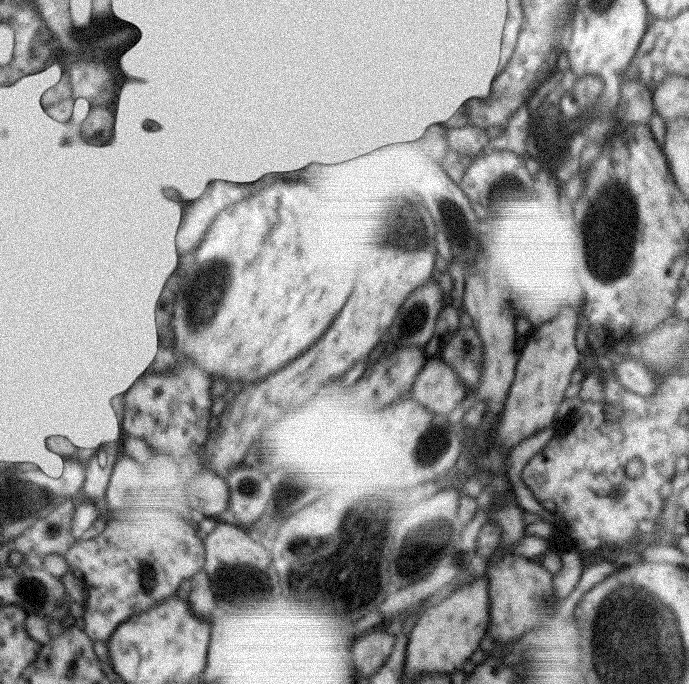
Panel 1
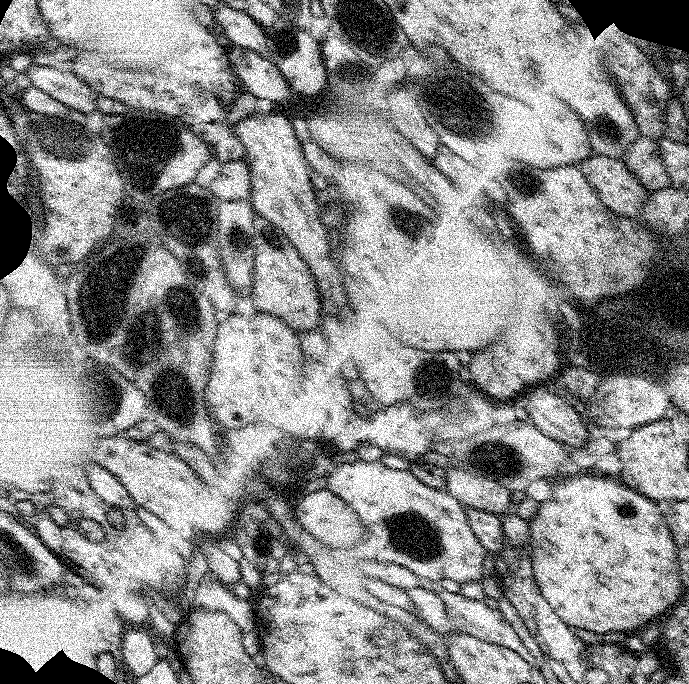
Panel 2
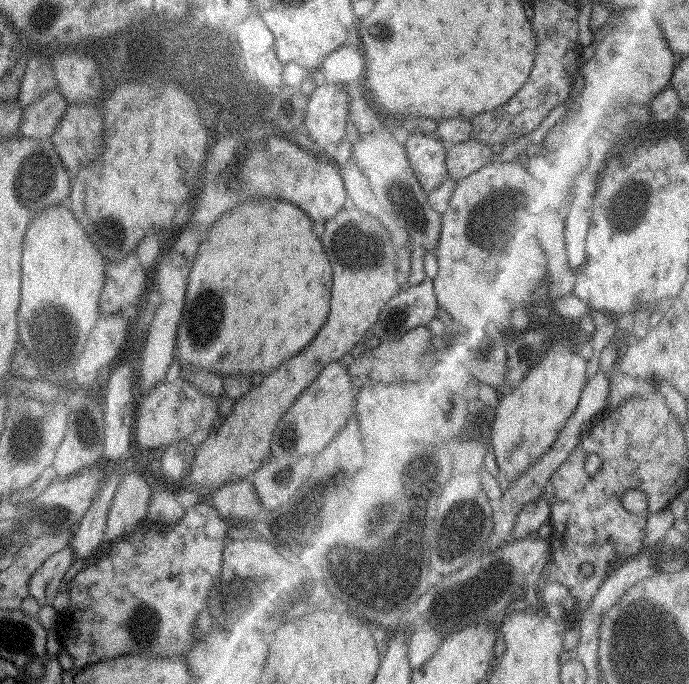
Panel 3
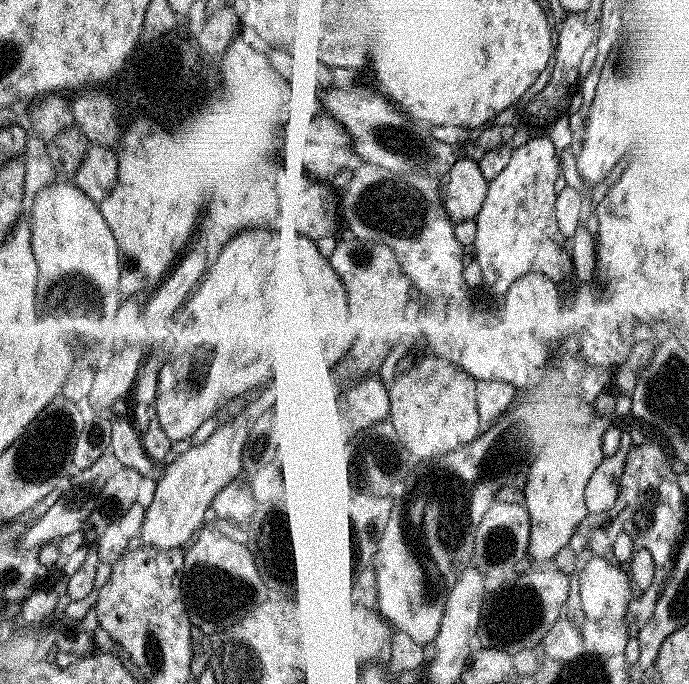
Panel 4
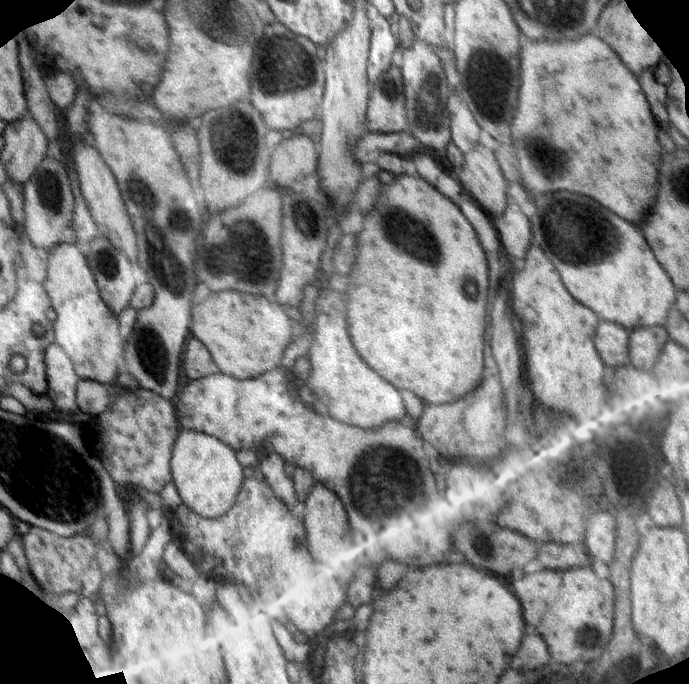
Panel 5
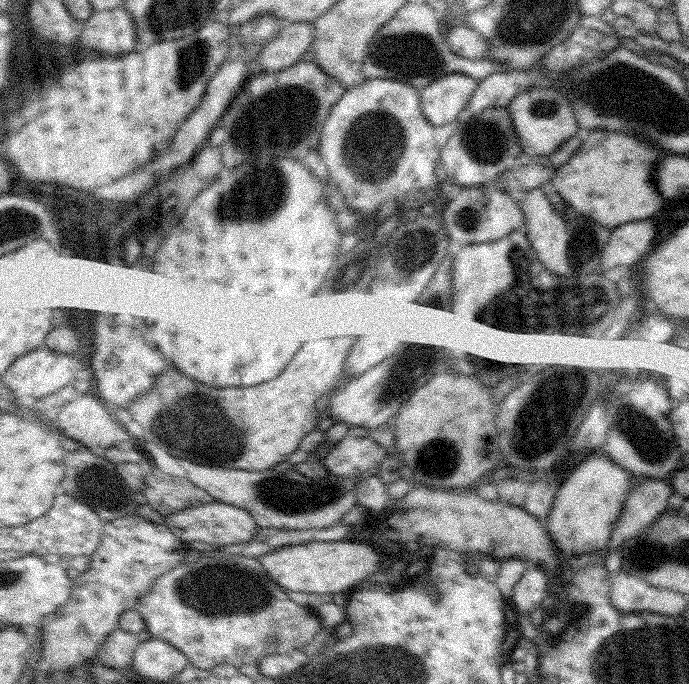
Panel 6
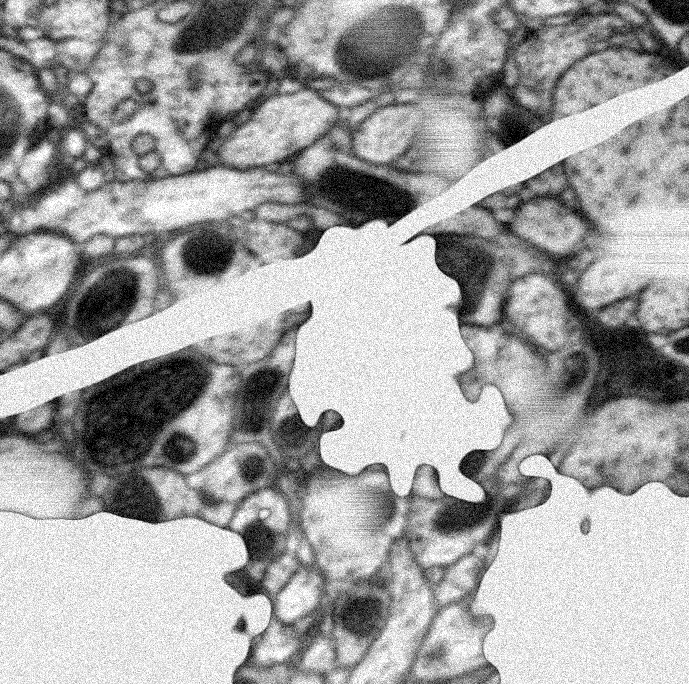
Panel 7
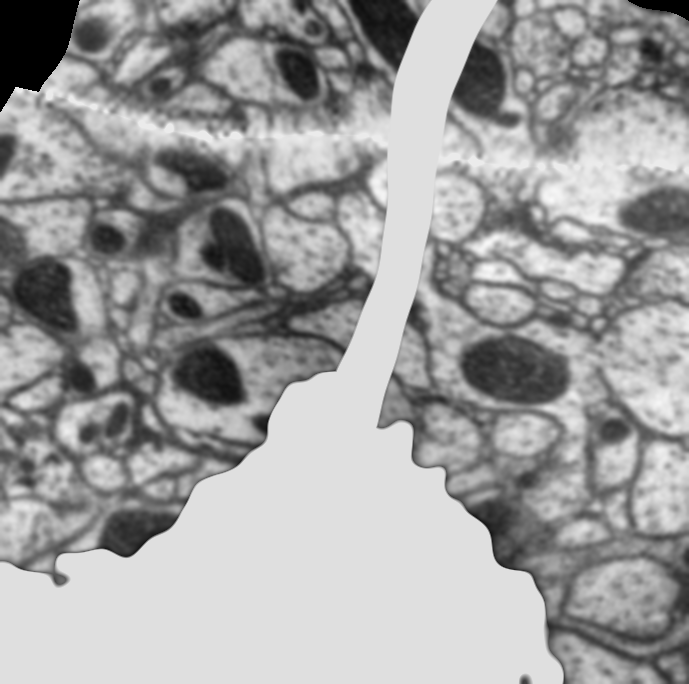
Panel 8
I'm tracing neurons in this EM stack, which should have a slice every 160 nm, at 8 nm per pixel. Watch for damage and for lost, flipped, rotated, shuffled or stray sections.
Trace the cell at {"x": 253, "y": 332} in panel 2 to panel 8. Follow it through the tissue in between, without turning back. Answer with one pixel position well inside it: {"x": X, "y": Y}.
{"x": 304, "y": 256}

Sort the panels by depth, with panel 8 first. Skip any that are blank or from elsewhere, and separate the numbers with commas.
8, 5, 4, 2, 3, 1, 7, 6

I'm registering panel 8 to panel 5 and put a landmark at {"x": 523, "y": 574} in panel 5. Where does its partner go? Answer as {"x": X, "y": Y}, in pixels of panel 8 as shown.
{"x": 642, "y": 452}

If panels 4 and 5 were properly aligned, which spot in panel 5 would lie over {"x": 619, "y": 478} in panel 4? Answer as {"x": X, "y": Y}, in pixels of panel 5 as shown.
{"x": 57, "y": 377}

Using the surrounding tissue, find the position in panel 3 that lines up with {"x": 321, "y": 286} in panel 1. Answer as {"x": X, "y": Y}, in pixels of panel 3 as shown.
{"x": 304, "y": 291}

